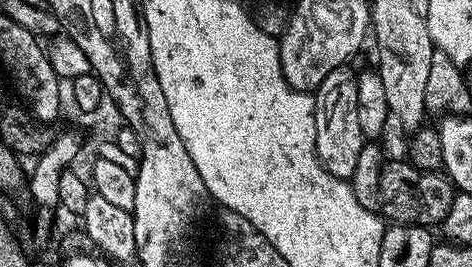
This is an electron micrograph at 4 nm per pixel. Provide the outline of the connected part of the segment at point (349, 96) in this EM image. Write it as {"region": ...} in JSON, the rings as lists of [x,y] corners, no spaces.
{"region":[[[343,67],[332,71],[324,83],[320,83],[314,93],[314,114],[316,115],[316,155],[323,168],[333,177],[349,179],[356,171],[356,159],[364,138],[360,131],[360,115],[356,115],[358,106],[358,82],[355,74]]]}

